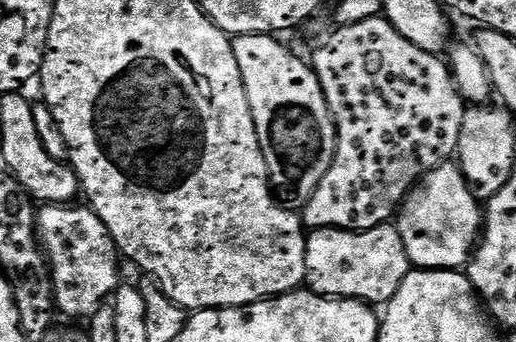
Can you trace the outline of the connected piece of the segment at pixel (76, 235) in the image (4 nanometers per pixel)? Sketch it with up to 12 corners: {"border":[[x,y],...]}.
{"border":[[43,205],[56,312],[87,321],[122,257],[91,207]]}

